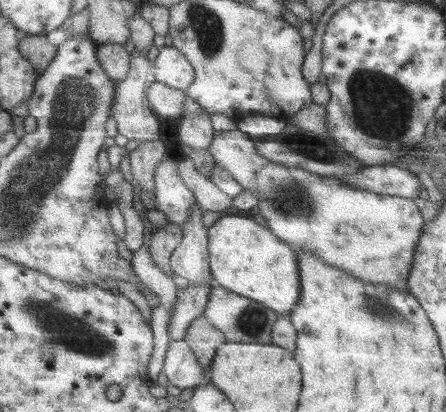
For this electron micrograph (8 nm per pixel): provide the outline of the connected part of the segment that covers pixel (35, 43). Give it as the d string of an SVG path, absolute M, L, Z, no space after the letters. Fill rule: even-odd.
M26 34L20 40L19 49L23 57L26 57L33 64L36 74L40 77L55 59L58 46L49 41L47 34Z

